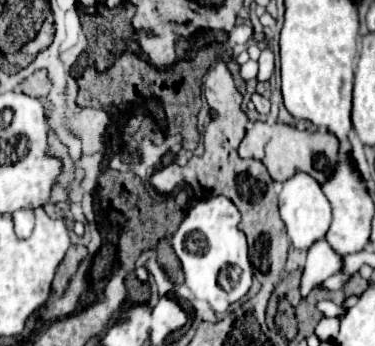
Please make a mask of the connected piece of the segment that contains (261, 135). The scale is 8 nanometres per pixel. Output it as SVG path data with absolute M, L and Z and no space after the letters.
M257 121L247 129L247 135L239 145L239 155L261 161L267 167L273 181L287 181L295 173L303 171L323 185L323 181L327 181L327 177L335 171L335 165L339 163L339 141L331 133L315 131L311 135L309 131L299 131L291 125L271 125Z

